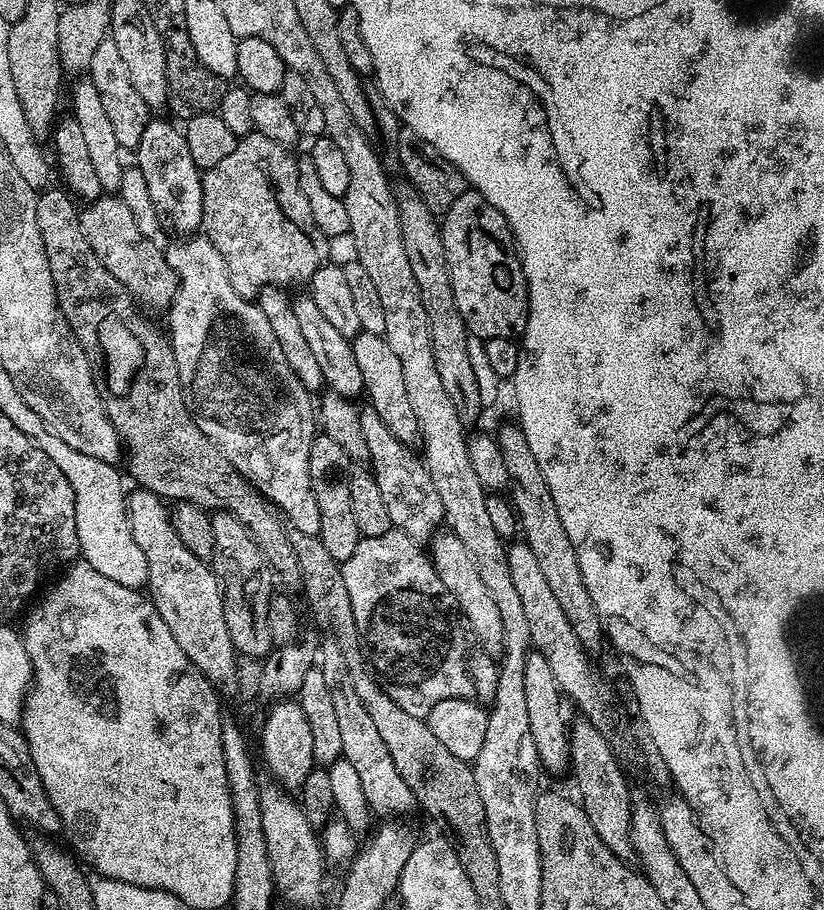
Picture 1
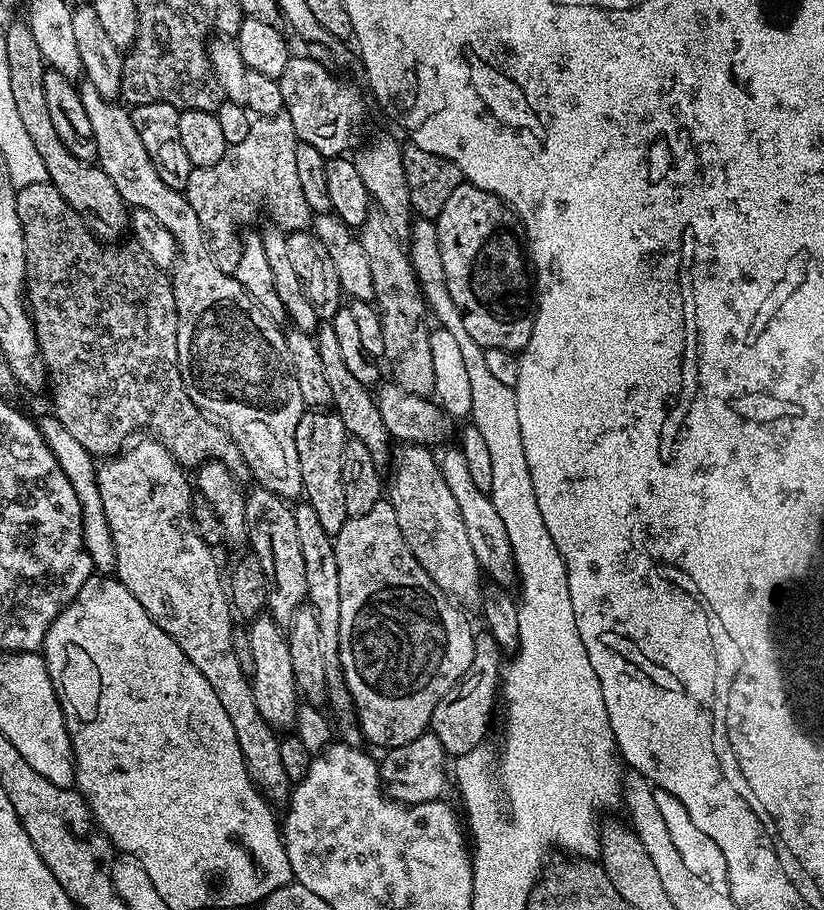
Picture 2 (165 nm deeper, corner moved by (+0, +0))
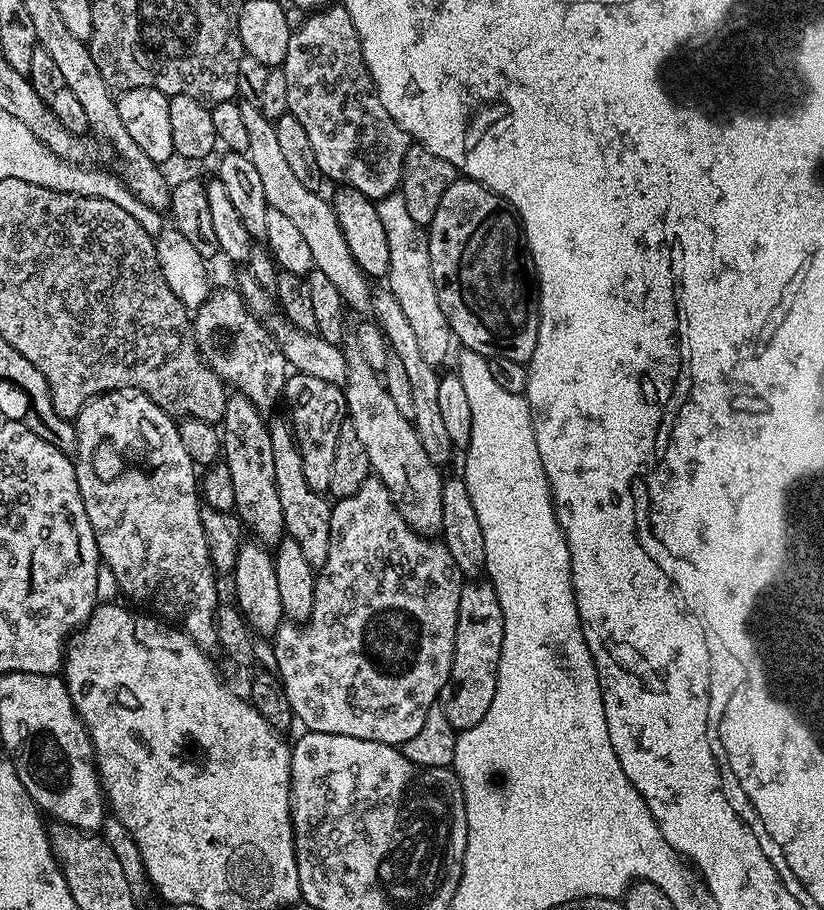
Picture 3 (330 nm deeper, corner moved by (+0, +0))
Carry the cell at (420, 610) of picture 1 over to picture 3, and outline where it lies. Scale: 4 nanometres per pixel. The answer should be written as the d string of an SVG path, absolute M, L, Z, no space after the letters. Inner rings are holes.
M370 478L354 490L354 494L341 496L332 504L330 514L330 554L326 562L318 570L316 589L314 590L314 610L310 618L301 625L285 622L280 625L275 636L271 637L272 656L276 659L274 671L280 677L286 690L286 698L290 698L292 715L310 732L322 734L346 734L346 738L366 738L370 742L382 742L403 746L418 730L422 730L422 722L426 722L426 714L437 707L444 688L450 678L452 659L454 658L454 634L458 626L458 602L462 577L458 566L454 566L454 558L450 558L450 550L436 538L419 536L402 518L395 498L381 480Z

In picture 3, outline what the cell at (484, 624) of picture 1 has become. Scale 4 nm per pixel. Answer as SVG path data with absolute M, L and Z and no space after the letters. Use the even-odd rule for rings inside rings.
M354 346L346 352L348 361L348 378L343 385L344 397L348 403L347 419L354 422L354 430L362 441L366 450L366 458L370 458L370 466L375 479L381 480L395 498L402 518L411 526L419 536L436 538L441 535L442 526L442 486L445 479L440 476L441 469L434 462L430 462L430 454L426 454L422 442L416 433L416 426L412 421L402 418L398 406L394 406L390 394L384 388L383 379L370 366L366 366L366 358Z

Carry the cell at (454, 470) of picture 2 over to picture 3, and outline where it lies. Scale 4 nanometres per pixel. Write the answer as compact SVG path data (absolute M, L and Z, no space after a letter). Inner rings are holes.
M376 290L372 293L371 315L375 323L380 325L384 331L384 337L388 340L388 347L391 355L397 356L402 361L402 367L406 369L406 375L410 378L410 390L414 397L414 418L412 423L416 426L416 433L422 442L426 454L430 454L430 462L437 466L444 466L444 463L454 455L454 449L450 442L450 434L446 431L446 425L442 419L442 413L438 407L438 382L441 373L422 358L421 351L417 347L417 338L404 311L398 306L394 294L387 290Z

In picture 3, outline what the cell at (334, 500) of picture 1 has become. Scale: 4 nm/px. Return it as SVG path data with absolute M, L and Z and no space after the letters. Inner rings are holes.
M296 372L295 374L289 375L287 382L284 384L284 395L283 399L288 400L288 404L292 407L292 432L291 435L296 441L298 450L302 454L302 474L306 474L306 483L310 485L310 490L315 492L327 493L328 487L330 486L330 473L334 471L334 449L338 447L338 430L342 430L342 422L348 415L348 403L344 397L344 389L339 384L331 384L325 382L323 378L314 378L314 374L306 374L305 372Z

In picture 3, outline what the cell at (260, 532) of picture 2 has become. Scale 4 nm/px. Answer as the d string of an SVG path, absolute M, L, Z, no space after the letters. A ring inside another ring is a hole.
M239 394L229 395L226 402L226 414L222 421L222 460L230 470L230 479L234 481L236 495L236 515L240 517L245 529L252 532L257 541L265 546L275 546L284 539L284 519L282 518L282 502L278 498L278 486L274 482L274 450L273 433L268 433L264 425L261 409L250 402L250 398Z

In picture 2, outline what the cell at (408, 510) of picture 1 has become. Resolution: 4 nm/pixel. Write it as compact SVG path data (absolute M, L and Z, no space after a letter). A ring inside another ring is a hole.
M331 322L321 323L317 327L314 337L319 357L322 358L323 371L326 373L327 383L330 386L331 403L334 405L336 413L342 418L342 426L346 426L349 437L361 440L365 444L366 450L370 450L370 458L374 458L376 465L384 466L384 463L387 460L389 463L390 460L390 448L388 452L390 437L386 430L386 422L382 422L382 414L378 414L375 395L370 391L369 385L358 382L358 378L354 378L354 374L350 374L338 342L338 334L334 334L334 326Z

